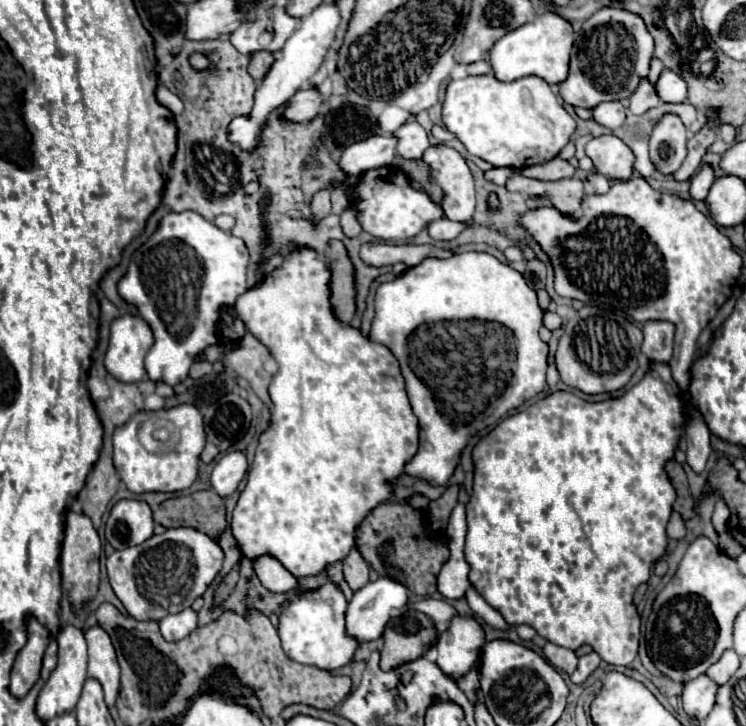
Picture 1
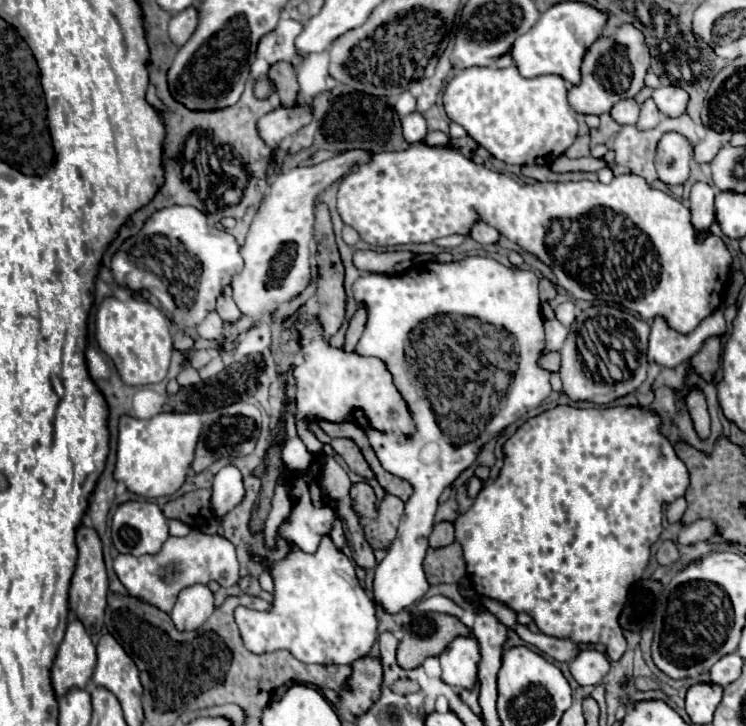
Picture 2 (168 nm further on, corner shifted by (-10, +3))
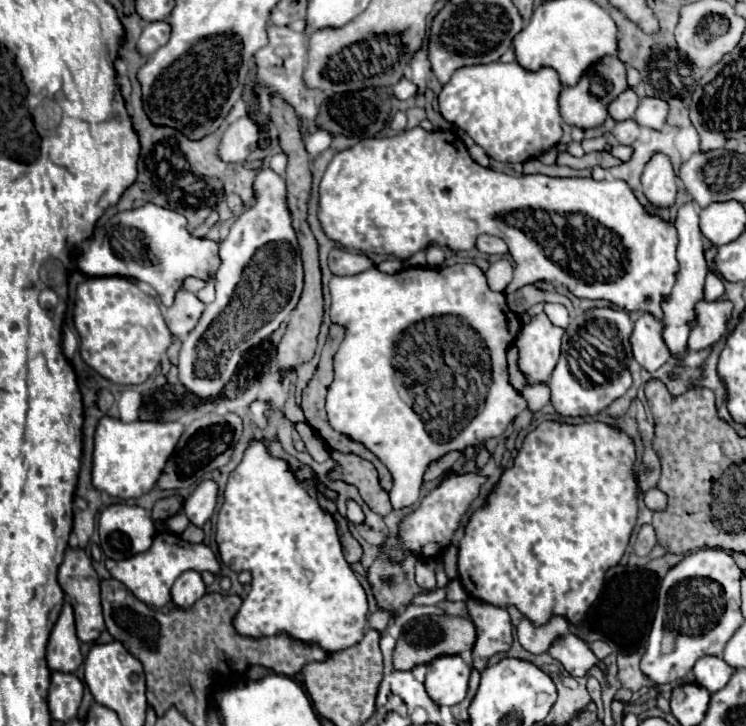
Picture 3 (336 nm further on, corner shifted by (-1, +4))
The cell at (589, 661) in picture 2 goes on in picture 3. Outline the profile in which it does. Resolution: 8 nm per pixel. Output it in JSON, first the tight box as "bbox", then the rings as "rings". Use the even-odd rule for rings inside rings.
{"bbox":[548,635,598,677],"rings":[[[562,635],[548,651],[556,661],[564,665],[564,669],[572,677],[584,677],[594,665],[598,665],[596,655],[590,651],[590,647],[578,639],[576,635]]]}

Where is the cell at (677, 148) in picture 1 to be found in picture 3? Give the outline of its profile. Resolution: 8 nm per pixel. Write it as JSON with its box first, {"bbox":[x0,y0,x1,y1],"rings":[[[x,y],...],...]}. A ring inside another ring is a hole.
{"bbox":[642,153,678,207],"rings":[[[654,153],[642,173],[642,191],[658,207],[672,207],[676,199],[678,177],[672,161],[664,153]]]}

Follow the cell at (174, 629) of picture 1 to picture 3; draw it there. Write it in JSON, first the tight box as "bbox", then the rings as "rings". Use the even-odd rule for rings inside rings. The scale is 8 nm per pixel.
{"bbox":[170,571,206,609],"rings":[[[186,571],[178,581],[172,585],[170,595],[176,609],[190,609],[200,597],[204,597],[206,587],[198,571]]]}

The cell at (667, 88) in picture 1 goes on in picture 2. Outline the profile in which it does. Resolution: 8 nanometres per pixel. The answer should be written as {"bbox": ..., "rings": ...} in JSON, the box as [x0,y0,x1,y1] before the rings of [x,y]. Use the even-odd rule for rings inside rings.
{"bbox":[653,86,689,118],"rings":[[[661,86],[657,90],[653,90],[653,102],[655,106],[669,118],[677,118],[681,114],[685,114],[687,108],[687,100],[689,94],[679,88],[679,86]]]}

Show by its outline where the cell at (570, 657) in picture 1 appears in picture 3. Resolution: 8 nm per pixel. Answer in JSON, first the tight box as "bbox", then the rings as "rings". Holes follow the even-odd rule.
{"bbox":[516,617,568,655],"rings":[[[552,617],[550,623],[542,625],[542,627],[534,627],[534,625],[530,625],[530,621],[522,619],[520,625],[516,627],[520,645],[534,655],[546,653],[550,649],[550,645],[554,641],[558,641],[566,631],[568,631],[568,621],[564,617]]]}

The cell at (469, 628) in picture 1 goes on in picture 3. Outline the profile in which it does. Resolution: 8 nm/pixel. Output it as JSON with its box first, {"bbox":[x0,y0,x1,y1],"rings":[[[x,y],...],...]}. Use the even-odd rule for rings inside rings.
{"bbox":[426,655,470,705],"rings":[[[440,655],[434,661],[430,661],[428,665],[428,675],[426,675],[426,691],[430,693],[430,697],[434,697],[434,701],[438,705],[456,705],[466,697],[466,689],[468,689],[468,677],[470,677],[470,665],[460,657],[460,655]]]}

